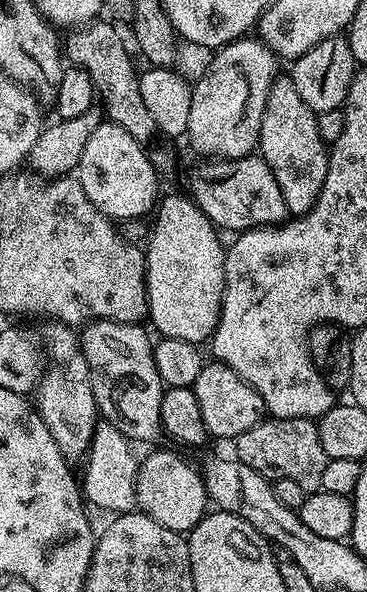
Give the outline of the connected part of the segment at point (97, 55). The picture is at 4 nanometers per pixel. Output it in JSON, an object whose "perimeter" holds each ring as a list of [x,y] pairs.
{"perimeter":[[[94,20],[70,32],[73,34],[69,41],[67,37],[63,45],[64,56],[70,66],[87,73],[94,90],[99,94],[104,116],[114,125],[121,125],[123,131],[127,131],[127,135],[134,137],[141,145],[152,147],[157,137],[162,136],[162,131],[143,103],[143,95],[139,91],[139,69],[133,66],[133,61],[125,50],[125,41],[117,34],[116,27],[101,20]]]}

